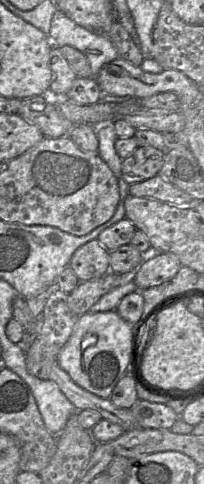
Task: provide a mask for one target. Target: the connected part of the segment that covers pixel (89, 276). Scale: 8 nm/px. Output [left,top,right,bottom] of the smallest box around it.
[69,239,110,282]

